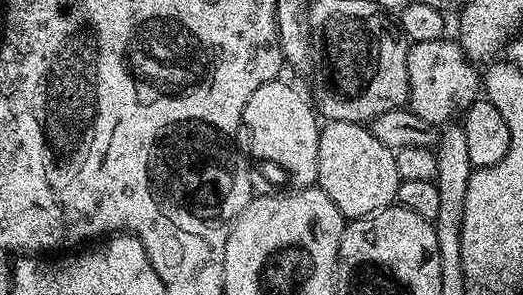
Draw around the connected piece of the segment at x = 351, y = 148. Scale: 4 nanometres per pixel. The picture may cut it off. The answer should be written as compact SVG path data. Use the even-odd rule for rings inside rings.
M326 121L318 131L318 179L317 188L323 189L336 203L336 207L347 219L356 217L370 217L381 209L389 209L395 204L398 196L398 182L396 171L395 150L384 147L376 135L370 133L365 124L357 121Z

